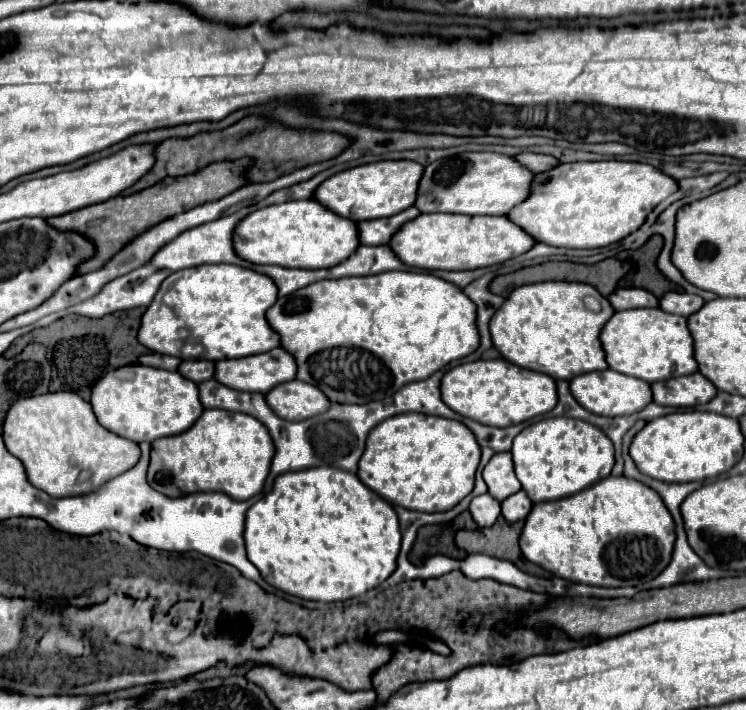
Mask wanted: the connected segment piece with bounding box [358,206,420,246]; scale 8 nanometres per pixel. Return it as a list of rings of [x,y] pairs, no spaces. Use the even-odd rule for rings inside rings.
[[[416,206],[392,216],[392,218],[380,218],[380,220],[366,220],[366,222],[358,222],[358,232],[360,232],[360,240],[366,246],[380,246],[380,244],[388,244],[392,240],[392,236],[410,220],[414,220],[416,216],[420,216],[420,210]]]

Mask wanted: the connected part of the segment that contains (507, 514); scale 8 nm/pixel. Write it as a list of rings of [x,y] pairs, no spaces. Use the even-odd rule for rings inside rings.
[[[520,490],[512,496],[508,496],[504,502],[502,502],[502,516],[508,520],[508,522],[518,522],[518,520],[524,520],[532,510],[532,502],[528,500],[526,492]]]

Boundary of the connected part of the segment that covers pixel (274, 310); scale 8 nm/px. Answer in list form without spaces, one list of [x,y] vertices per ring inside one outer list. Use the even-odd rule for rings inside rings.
[[[382,272],[382,274],[374,274],[374,276],[320,280],[316,284],[296,290],[292,296],[278,298],[276,304],[268,310],[268,324],[272,324],[272,328],[280,334],[282,346],[288,352],[292,352],[292,356],[296,358],[296,364],[298,364],[296,378],[318,386],[328,396],[330,402],[344,402],[344,404],[368,404],[372,400],[388,398],[394,392],[398,392],[398,388],[402,388],[404,384],[424,380],[424,378],[432,376],[434,372],[438,372],[440,368],[444,368],[446,364],[450,364],[450,360],[460,360],[460,358],[472,354],[480,346],[480,334],[478,334],[478,326],[476,326],[476,304],[456,284],[446,282],[432,274],[424,274],[424,272]]]

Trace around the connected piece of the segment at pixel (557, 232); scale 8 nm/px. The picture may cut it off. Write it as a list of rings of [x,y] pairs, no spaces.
[[[602,160],[602,162],[574,162],[560,164],[548,172],[540,172],[534,178],[532,196],[516,206],[508,218],[526,230],[534,240],[550,244],[550,246],[566,246],[566,248],[604,248],[614,242],[620,242],[628,234],[636,232],[648,218],[648,214],[670,194],[678,190],[678,182],[664,174],[662,170],[642,164],[642,162],[618,162],[618,160]]]

